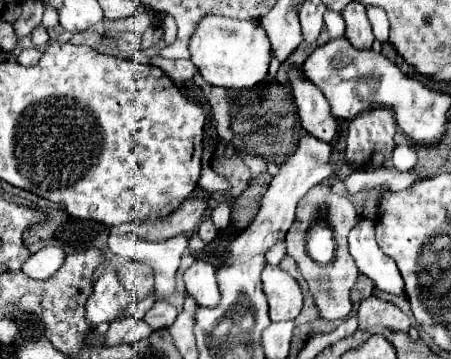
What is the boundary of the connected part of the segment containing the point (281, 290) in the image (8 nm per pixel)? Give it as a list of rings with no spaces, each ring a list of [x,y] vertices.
[[[272,265],[264,267],[262,281],[270,305],[270,319],[272,321],[296,319],[302,309],[302,291],[298,281],[280,267],[272,267]]]

